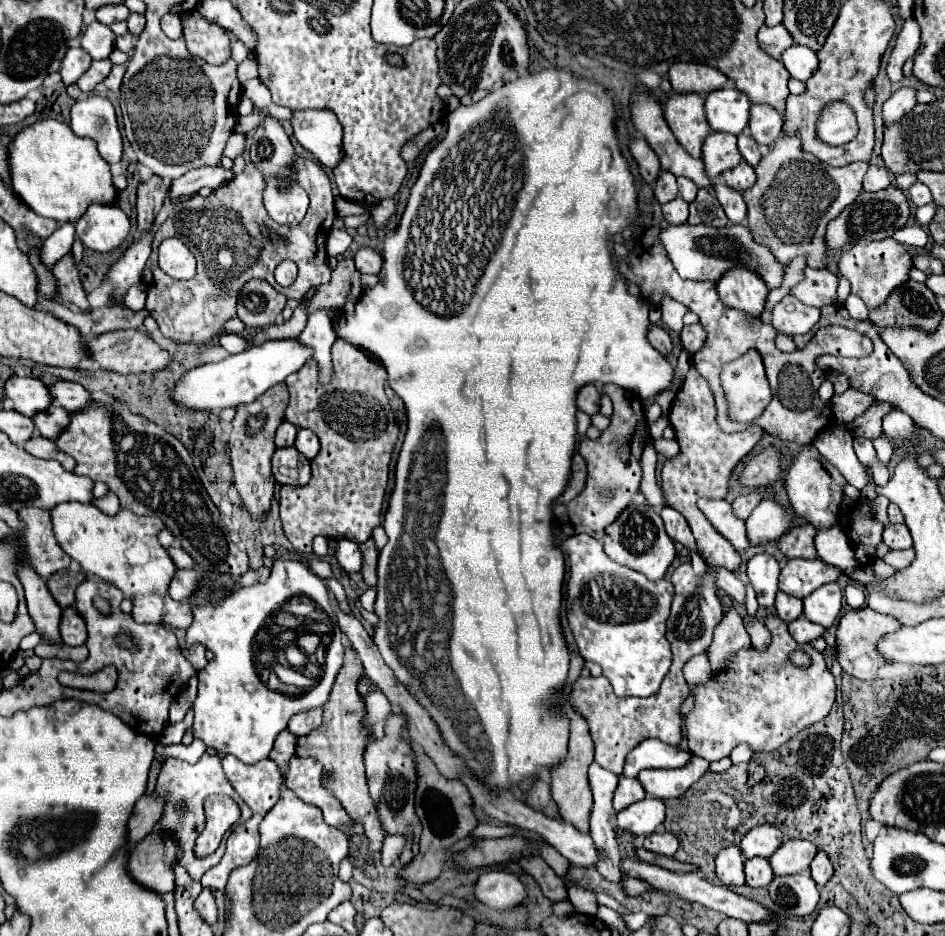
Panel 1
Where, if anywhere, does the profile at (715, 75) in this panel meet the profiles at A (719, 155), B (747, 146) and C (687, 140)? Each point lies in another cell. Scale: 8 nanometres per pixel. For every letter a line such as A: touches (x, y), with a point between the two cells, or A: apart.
A: apart
B: apart
C: touches (689, 92)

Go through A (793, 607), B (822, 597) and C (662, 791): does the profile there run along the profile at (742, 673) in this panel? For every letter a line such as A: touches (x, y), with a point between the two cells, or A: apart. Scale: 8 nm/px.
A: touches (782, 619)
B: apart
C: touches (700, 758)

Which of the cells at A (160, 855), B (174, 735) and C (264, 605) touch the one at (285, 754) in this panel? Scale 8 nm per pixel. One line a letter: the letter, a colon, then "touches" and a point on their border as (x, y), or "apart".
A: apart
B: apart
C: touches (274, 740)

